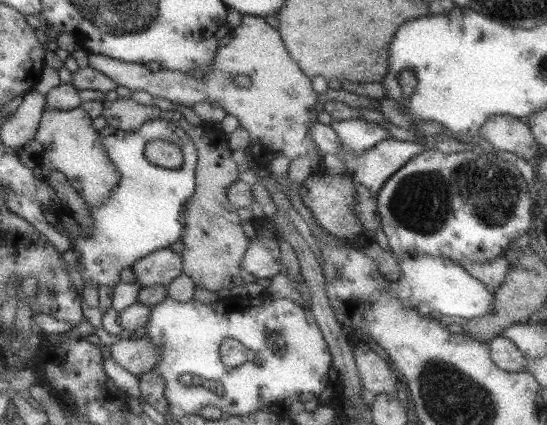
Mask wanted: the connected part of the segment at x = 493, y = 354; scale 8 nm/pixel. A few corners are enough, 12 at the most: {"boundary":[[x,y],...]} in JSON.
{"boundary":[[500,335],[487,342],[492,363],[503,371],[528,373],[526,358]]}

